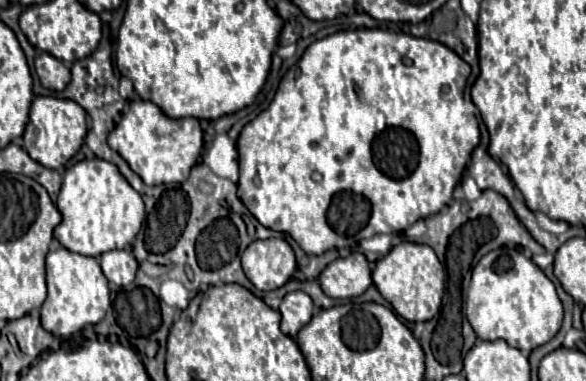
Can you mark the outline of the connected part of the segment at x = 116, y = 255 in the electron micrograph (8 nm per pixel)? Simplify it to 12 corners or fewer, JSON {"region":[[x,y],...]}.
{"region":[[128,250],[102,254],[100,266],[118,288],[132,284],[138,262]]}

